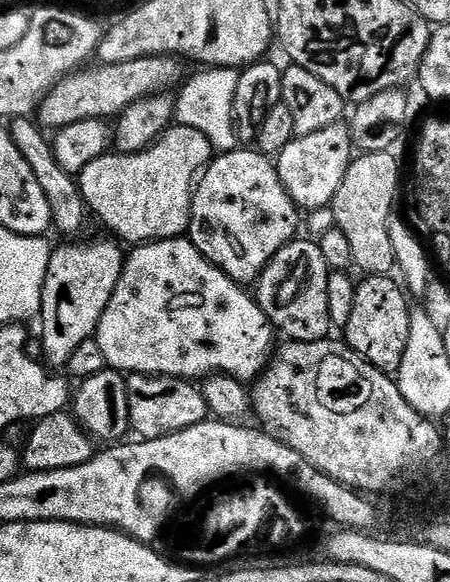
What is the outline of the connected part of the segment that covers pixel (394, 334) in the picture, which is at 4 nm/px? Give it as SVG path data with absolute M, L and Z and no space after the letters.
M367 274L365 278L354 288L352 313L344 328L345 346L363 355L372 366L379 367L380 372L396 373L400 369L400 361L404 361L404 349L408 345L412 306L406 300L408 295L403 284L390 279L394 277L389 274Z

